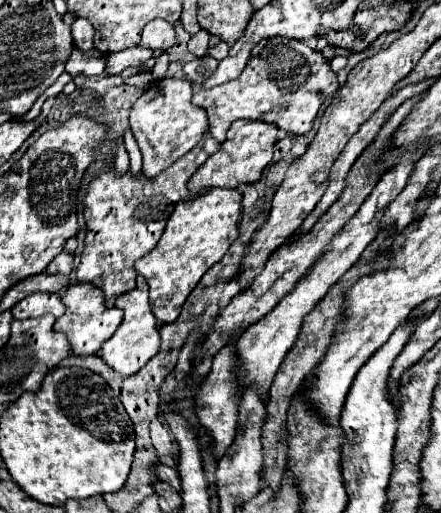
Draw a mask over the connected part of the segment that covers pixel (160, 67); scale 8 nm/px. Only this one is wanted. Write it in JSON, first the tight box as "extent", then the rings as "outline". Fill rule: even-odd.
{"extent":[151,53,170,80],"outline":[[[163,53],[158,57],[151,71],[151,74],[155,80],[163,79],[165,77],[169,62],[170,60],[167,53]]]}

